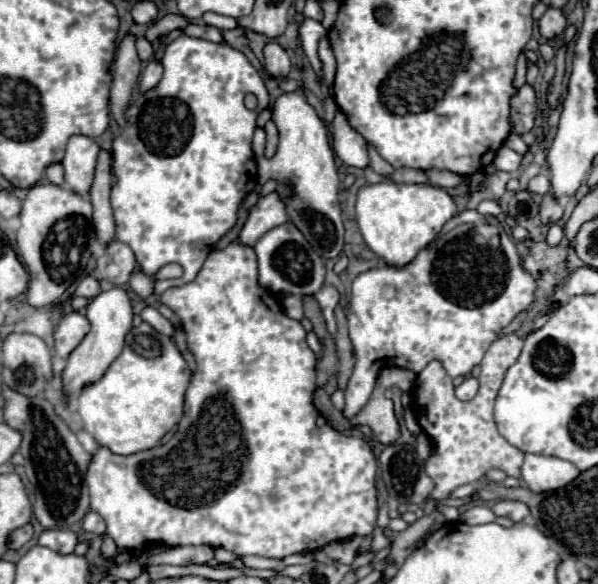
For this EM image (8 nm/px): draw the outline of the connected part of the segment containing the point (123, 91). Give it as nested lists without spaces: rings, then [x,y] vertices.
[[[127,34],[121,40],[121,44],[117,48],[117,56],[115,56],[113,86],[111,86],[109,102],[111,102],[111,114],[115,116],[119,126],[125,124],[123,114],[125,114],[127,102],[131,98],[133,86],[139,78],[139,72],[141,72],[141,60],[139,60],[137,50],[135,50],[135,40],[137,40],[137,36]]]

